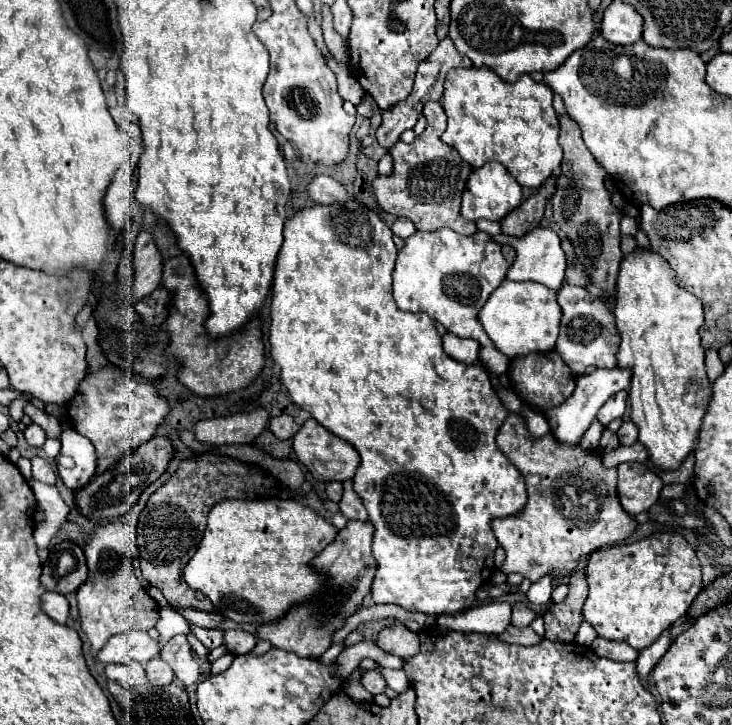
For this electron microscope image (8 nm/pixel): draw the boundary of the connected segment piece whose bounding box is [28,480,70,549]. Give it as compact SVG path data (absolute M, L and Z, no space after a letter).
M36 480L28 482L38 506L44 510L45 523L38 527L38 549L46 548L53 536L58 532L58 524L66 520L70 508L64 504L64 500L58 494L58 488L50 488L48 484L38 484Z

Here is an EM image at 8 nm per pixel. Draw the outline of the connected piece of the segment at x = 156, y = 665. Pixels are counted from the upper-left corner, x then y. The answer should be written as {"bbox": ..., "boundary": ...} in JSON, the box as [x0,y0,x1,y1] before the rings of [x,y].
{"bbox":[146,658,174,686],"boundary":[[[154,658],[146,664],[146,678],[152,686],[168,686],[174,680],[174,674],[162,658]]]}

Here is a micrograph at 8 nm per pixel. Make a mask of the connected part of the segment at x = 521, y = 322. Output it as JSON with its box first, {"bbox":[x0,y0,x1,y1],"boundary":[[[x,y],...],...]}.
{"bbox":[478,280,560,358],"boundary":[[[504,280],[486,300],[478,314],[488,338],[494,346],[514,358],[518,354],[530,352],[550,352],[554,350],[558,338],[558,324],[560,324],[560,308],[556,304],[556,292],[536,284],[536,282],[510,282]]]}

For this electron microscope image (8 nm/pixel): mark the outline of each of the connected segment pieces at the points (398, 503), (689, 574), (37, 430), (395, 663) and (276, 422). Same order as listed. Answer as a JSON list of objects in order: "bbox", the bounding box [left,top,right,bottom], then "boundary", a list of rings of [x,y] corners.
[{"bbox":[270,200,526,614],"boundary":[[[356,200],[336,202],[336,204],[314,204],[294,212],[292,218],[284,222],[284,244],[280,248],[276,270],[274,270],[274,284],[272,284],[272,324],[270,324],[270,356],[280,366],[282,374],[280,380],[286,386],[294,404],[302,410],[308,410],[326,430],[336,434],[338,438],[350,442],[362,462],[354,476],[354,490],[362,498],[368,518],[376,528],[372,556],[376,560],[376,574],[372,584],[372,600],[374,602],[388,602],[398,604],[410,612],[424,612],[424,614],[458,614],[464,612],[474,604],[474,594],[480,584],[494,572],[494,550],[498,546],[496,536],[490,530],[490,522],[494,518],[504,518],[510,514],[520,512],[526,504],[526,488],[520,472],[510,464],[510,460],[496,448],[494,438],[498,428],[502,426],[508,412],[498,404],[494,396],[490,378],[486,370],[480,366],[464,366],[452,360],[442,350],[442,340],[434,328],[434,322],[424,314],[404,314],[396,308],[392,298],[392,268],[396,260],[396,246],[392,242],[392,230],[382,222],[382,218],[358,204]]]},{"bbox":[584,532,702,650],"boundary":[[[658,532],[652,538],[668,538],[666,550],[652,548],[652,540],[628,546],[610,546],[590,554],[586,578],[590,594],[584,602],[584,620],[600,638],[624,642],[634,650],[648,648],[670,624],[686,614],[702,590],[702,566],[684,536]]]},{"bbox":[24,424,46,446],"boundary":[[[32,424],[32,426],[28,426],[26,430],[24,430],[24,436],[26,436],[26,442],[30,444],[30,446],[42,446],[44,444],[44,440],[46,440],[46,432],[38,426],[38,424]]]},{"bbox":[336,642,402,680],"boundary":[[[358,642],[350,648],[346,648],[338,658],[336,658],[336,674],[344,680],[348,678],[360,664],[362,658],[372,658],[376,660],[382,668],[394,668],[394,670],[400,670],[402,668],[402,658],[398,656],[386,656],[382,648],[374,646],[374,644],[366,644],[366,642]]]},{"bbox":[270,414,300,440],"boundary":[[[280,414],[280,416],[272,418],[272,422],[270,422],[270,430],[274,432],[276,438],[280,438],[280,440],[288,440],[288,438],[292,438],[292,436],[300,430],[300,426],[294,422],[292,416],[288,416],[288,414]]]}]

